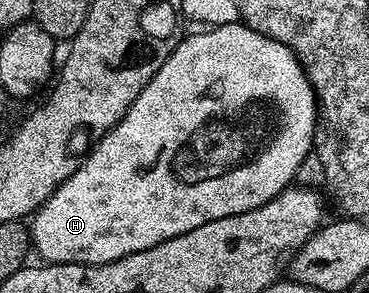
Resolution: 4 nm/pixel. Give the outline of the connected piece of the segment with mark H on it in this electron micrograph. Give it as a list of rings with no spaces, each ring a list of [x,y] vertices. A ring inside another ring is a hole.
[[[241,21],[211,26],[203,31],[203,34],[187,33],[183,37],[177,48],[168,56],[168,60],[164,60],[156,76],[152,76],[144,92],[136,96],[126,115],[83,158],[82,167],[72,172],[72,176],[68,176],[68,180],[64,180],[64,184],[60,184],[60,188],[54,190],[54,195],[33,215],[34,226],[29,227],[30,237],[33,249],[36,254],[38,250],[39,256],[42,257],[39,259],[43,263],[75,262],[85,266],[108,264],[112,260],[132,256],[132,252],[144,252],[164,240],[184,236],[184,232],[192,232],[192,228],[200,228],[200,224],[260,208],[295,181],[301,161],[312,152],[314,127],[318,124],[318,100],[298,58],[275,38],[266,38],[259,30],[254,30]]]

